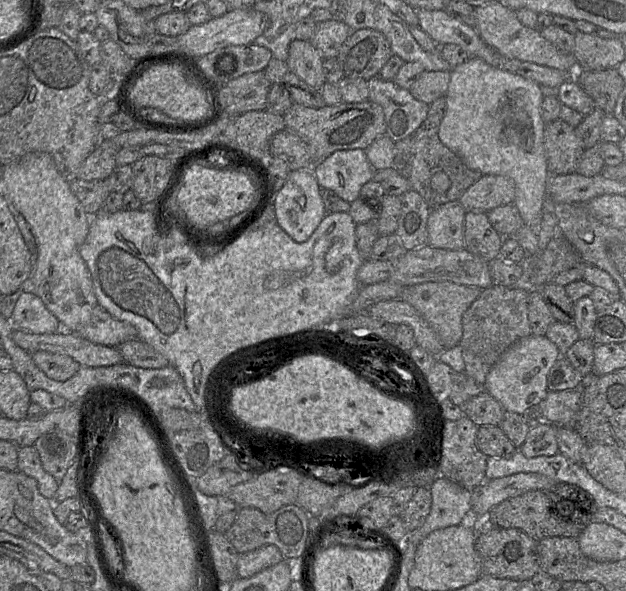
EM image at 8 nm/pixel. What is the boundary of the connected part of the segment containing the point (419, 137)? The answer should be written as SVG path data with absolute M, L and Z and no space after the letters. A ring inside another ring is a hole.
M442 96L429 105L427 118L421 126L406 138L395 142L393 168L418 192L430 209L452 201L459 201L465 191L482 176L468 168L463 161L439 138L439 129L446 112L446 97Z

